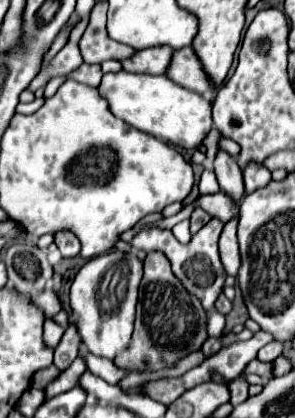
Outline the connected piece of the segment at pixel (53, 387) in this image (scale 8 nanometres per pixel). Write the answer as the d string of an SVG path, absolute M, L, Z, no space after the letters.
M82 357L74 359L74 363L72 363L68 369L64 369L54 381L50 381L50 383L46 385L46 389L44 389L46 399L52 399L52 397L56 397L56 395L60 395L60 393L70 391L70 389L78 383L80 375L82 375L86 369L88 369L88 367L86 367L86 361L84 361Z

